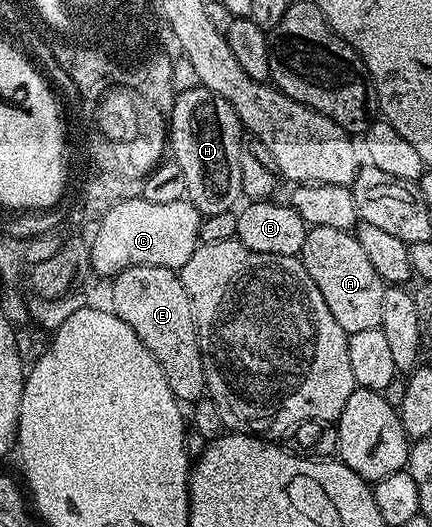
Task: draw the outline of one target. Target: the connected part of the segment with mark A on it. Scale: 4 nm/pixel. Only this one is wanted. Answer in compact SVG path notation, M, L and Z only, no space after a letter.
M311 227L305 237L301 258L313 285L321 289L333 321L341 325L348 335L362 333L364 329L381 327L381 303L385 284L383 278L373 269L373 261L365 254L365 249L355 240L351 231Z

